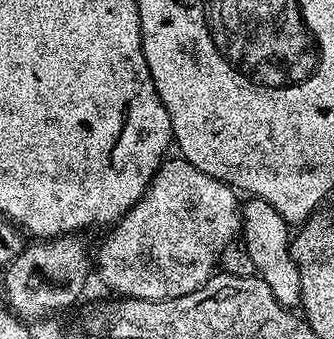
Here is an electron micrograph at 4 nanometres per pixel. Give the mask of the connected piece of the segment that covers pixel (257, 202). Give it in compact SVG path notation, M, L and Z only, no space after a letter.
M250 197L241 206L242 227L240 230L240 240L246 246L248 255L252 259L252 267L256 276L264 279L268 287L272 287L272 295L286 309L297 310L302 304L300 295L300 273L294 262L294 256L290 254L292 244L292 229L286 224L280 211L272 207L269 203L264 203L264 199Z

